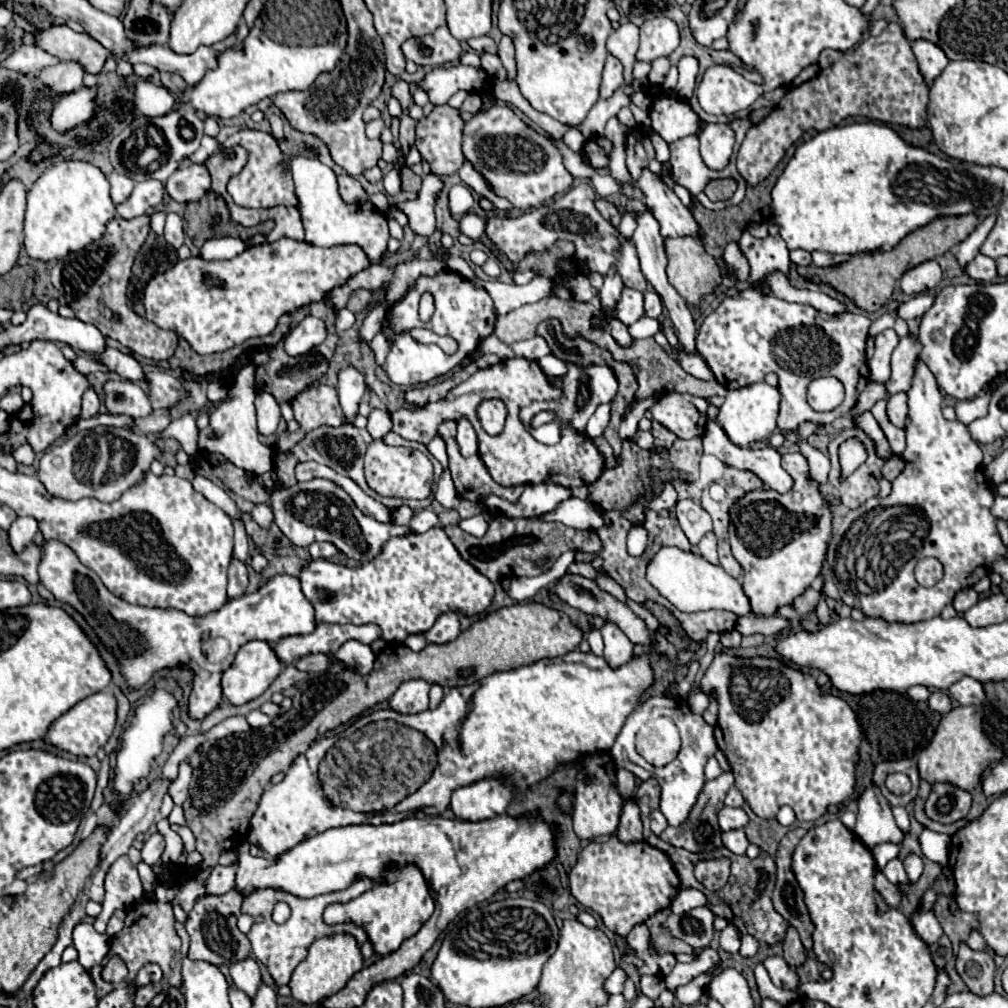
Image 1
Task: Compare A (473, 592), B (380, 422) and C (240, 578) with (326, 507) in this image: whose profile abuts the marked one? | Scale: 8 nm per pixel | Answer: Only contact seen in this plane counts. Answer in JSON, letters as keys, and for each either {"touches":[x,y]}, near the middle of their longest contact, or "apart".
{"A":{"touches":[383,546]},"B":"apart","C":"apart"}

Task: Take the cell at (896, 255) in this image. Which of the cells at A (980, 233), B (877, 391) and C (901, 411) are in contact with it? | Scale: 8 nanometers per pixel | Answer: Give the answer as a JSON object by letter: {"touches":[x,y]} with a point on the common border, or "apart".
{"A":{"touches":[966,237]},"B":"apart","C":"apart"}

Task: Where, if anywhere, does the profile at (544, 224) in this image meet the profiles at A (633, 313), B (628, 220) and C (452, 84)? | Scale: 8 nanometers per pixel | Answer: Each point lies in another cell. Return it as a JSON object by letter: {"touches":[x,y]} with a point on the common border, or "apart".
{"A":{"touches":[634,289]},"B":{"touches":[621,234]},"C":"apart"}

